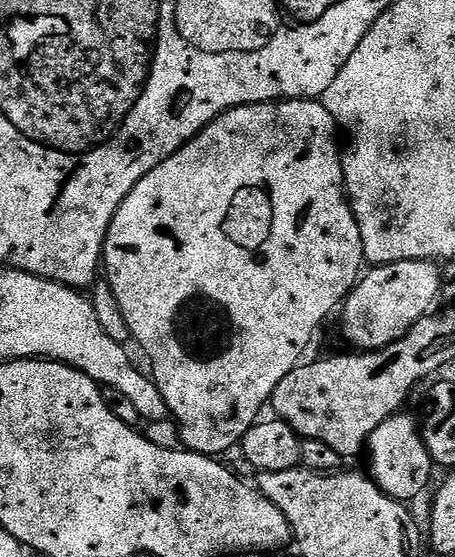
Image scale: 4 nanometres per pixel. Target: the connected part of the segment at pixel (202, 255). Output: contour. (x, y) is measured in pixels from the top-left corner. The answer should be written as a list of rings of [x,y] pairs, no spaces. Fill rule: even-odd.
[[[286,99],[271,103],[251,103],[245,107],[236,107],[233,111],[220,115],[213,123],[208,124],[200,134],[193,137],[186,146],[178,149],[166,161],[162,161],[162,165],[158,165],[150,173],[146,173],[146,177],[142,177],[142,181],[138,181],[138,185],[134,185],[132,192],[122,201],[118,213],[114,213],[108,236],[104,242],[104,253],[102,256],[103,274],[108,274],[108,283],[112,286],[112,295],[116,298],[117,305],[120,306],[120,315],[124,318],[124,323],[128,326],[129,333],[148,350],[148,355],[152,358],[153,369],[160,371],[161,376],[159,375],[158,379],[160,389],[166,397],[166,405],[171,418],[173,420],[176,418],[176,423],[180,426],[180,439],[184,442],[181,444],[187,450],[195,451],[197,455],[220,457],[223,451],[230,450],[235,443],[237,446],[243,440],[246,432],[261,418],[260,410],[263,407],[267,408],[269,406],[278,381],[282,381],[282,377],[286,377],[286,373],[290,373],[295,367],[301,366],[302,360],[305,358],[305,356],[303,357],[304,350],[311,345],[312,338],[316,335],[316,330],[327,321],[328,314],[332,310],[335,312],[343,304],[344,300],[348,298],[348,294],[352,292],[353,287],[356,286],[362,274],[362,268],[365,266],[363,263],[366,245],[362,241],[362,233],[358,229],[358,221],[356,220],[355,213],[352,212],[352,205],[344,185],[342,143],[341,140],[340,143],[336,140],[336,135],[338,136],[336,118],[324,108],[323,102],[314,99]]]

